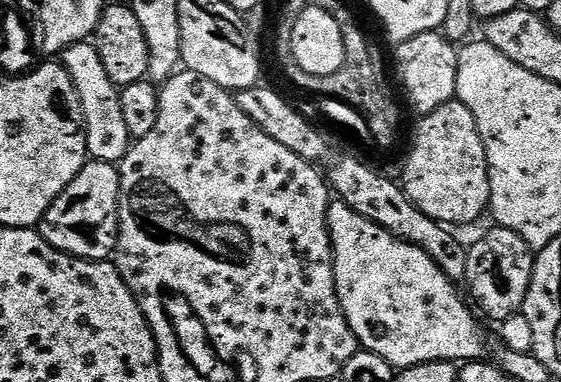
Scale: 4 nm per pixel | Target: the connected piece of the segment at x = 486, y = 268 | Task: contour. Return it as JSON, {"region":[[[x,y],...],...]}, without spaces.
{"region":[[[491,227],[475,246],[470,246],[467,249],[465,282],[471,288],[470,300],[479,304],[478,312],[492,317],[495,323],[501,323],[520,312],[529,291],[535,259],[536,254],[527,246],[525,239],[508,229]]]}

